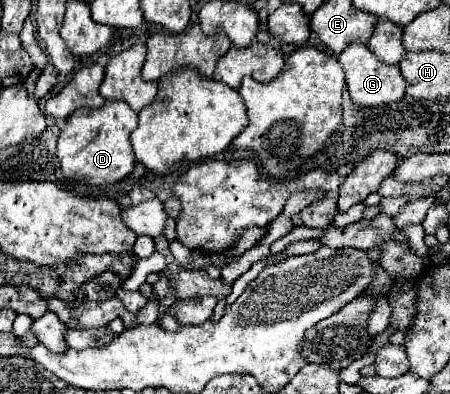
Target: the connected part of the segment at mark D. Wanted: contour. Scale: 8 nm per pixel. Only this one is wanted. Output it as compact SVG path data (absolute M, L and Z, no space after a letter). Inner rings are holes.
M106 101L98 109L82 107L64 121L56 155L66 179L84 181L88 185L112 185L122 181L134 169L134 153L130 133L138 125L138 115L126 101Z

